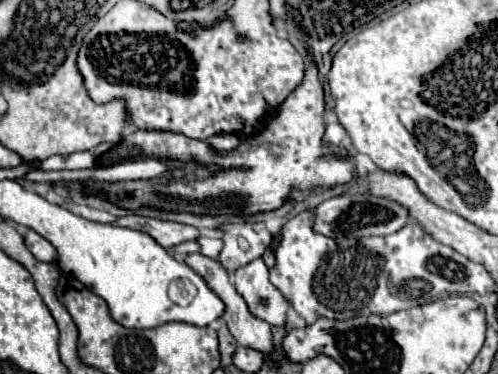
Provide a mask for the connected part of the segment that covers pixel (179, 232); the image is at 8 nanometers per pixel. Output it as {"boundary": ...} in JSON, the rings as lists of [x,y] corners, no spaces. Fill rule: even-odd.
{"boundary":[[[128,215],[128,217],[118,219],[116,223],[122,227],[136,229],[136,231],[146,231],[164,249],[180,245],[184,241],[200,239],[200,231],[196,227],[172,223],[172,221],[158,221],[158,219],[148,219],[148,217],[140,217],[140,215]]]}

